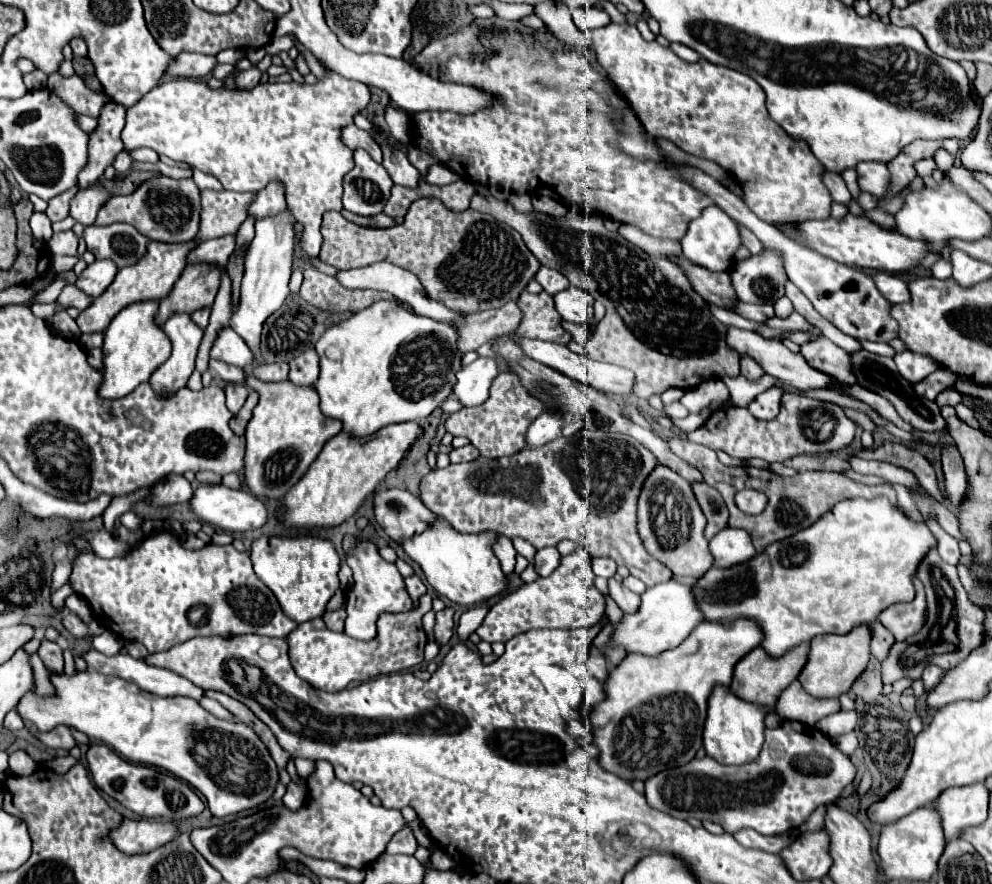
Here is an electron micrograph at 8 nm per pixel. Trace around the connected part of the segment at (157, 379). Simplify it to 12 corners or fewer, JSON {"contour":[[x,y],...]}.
{"contour":[[189,314],[163,324],[173,350],[149,380],[157,396],[187,386],[203,330]]}

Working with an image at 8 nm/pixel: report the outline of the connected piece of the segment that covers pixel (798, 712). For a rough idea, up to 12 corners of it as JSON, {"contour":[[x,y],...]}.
{"contour":[[795,680],[775,706],[783,720],[815,726],[839,712],[837,698],[815,698]]}

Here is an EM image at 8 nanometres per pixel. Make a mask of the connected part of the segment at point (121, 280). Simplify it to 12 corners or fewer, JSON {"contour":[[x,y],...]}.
{"contour":[[151,242],[77,326],[103,332],[125,306],[165,298],[193,242]]}

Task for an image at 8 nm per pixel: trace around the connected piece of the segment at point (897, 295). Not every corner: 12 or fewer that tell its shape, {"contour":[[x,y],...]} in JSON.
{"contour":[[873,276],[893,304],[909,302],[909,286],[897,276]]}

